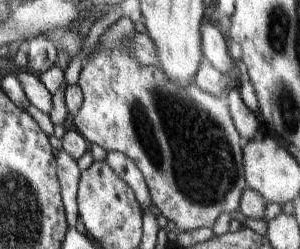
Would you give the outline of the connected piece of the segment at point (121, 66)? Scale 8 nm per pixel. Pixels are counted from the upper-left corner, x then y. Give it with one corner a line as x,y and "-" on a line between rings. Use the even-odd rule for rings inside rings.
128,16
111,24
99,38
105,48
97,56
84,60
78,85
83,92
83,106
73,115
73,122
89,142
107,151
119,151
129,156
139,166
149,188
151,202
170,221
172,230
191,232
197,228
212,228
223,212
230,215
239,211
241,195
248,184
245,180
241,136
233,124
225,101
205,94
195,84
179,90
167,82
167,76
158,67
141,66
129,54
129,40
141,29

